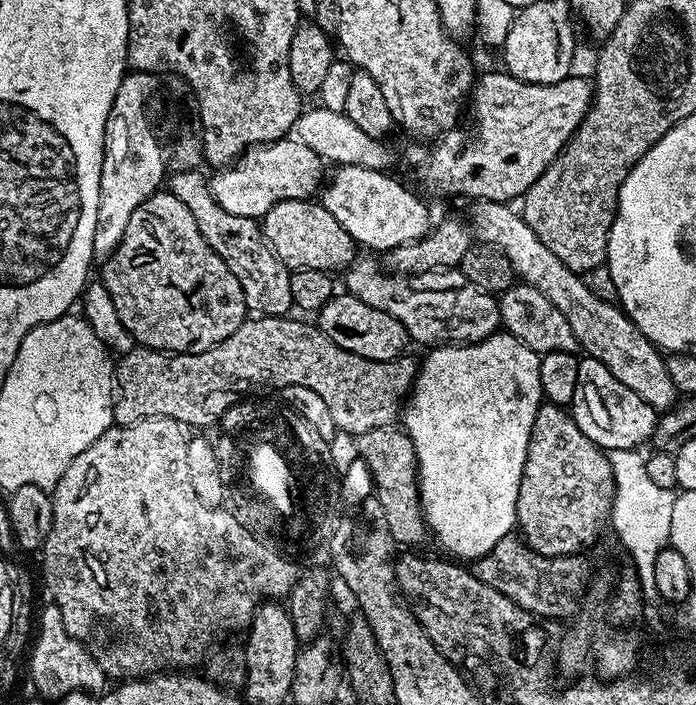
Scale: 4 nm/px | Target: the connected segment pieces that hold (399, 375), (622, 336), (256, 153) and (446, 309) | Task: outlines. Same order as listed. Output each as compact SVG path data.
M261 314L245 319L244 324L230 334L230 338L201 352L169 354L157 352L154 348L133 347L132 351L123 353L115 365L113 421L117 425L133 424L151 416L165 416L174 418L179 424L193 424L196 430L204 430L212 420L212 408L208 405L211 396L220 396L223 392L248 392L251 388L279 390L286 386L306 386L322 397L322 402L326 402L339 431L357 437L366 434L366 430L378 430L397 423L408 393L416 382L418 364L415 359L412 361L408 354L401 354L395 360L386 362L362 358L330 342L330 338L326 338L315 323L303 324L300 320L290 319L287 315Z
M474 200L467 206L466 220L475 239L481 244L502 250L502 254L510 258L510 266L514 266L517 277L523 283L534 286L534 290L546 294L546 298L550 298L550 302L554 302L554 306L566 314L566 322L570 322L570 330L574 330L577 345L585 348L583 351L587 355L602 362L602 366L606 366L606 370L610 370L610 374L614 374L622 386L630 386L630 390L634 390L634 394L638 394L638 398L642 398L642 402L651 408L667 410L677 403L678 393L668 373L667 359L661 349L652 344L646 334L638 330L638 326L634 326L623 308L594 294L587 279L579 271L568 269L549 250L546 242L542 242L542 238L530 230L523 215L517 209L515 212L511 203Z
M295 138L276 140L273 144L257 144L255 148L246 149L232 164L219 169L215 173L216 177L211 177L212 197L218 202L218 206L222 206L222 210L227 210L230 214L242 214L242 218L259 221L278 202L315 197L326 180L324 168L326 168L325 161L321 160L318 154L314 154L310 146Z
M357 258L348 265L343 273L347 295L357 296L366 306L386 310L408 331L409 337L420 344L435 346L438 344L478 344L501 327L500 305L497 297L491 292L484 292L468 283L468 279L456 268L437 268L435 272L423 272L417 276L407 274L389 274L382 270L379 259L363 260Z

